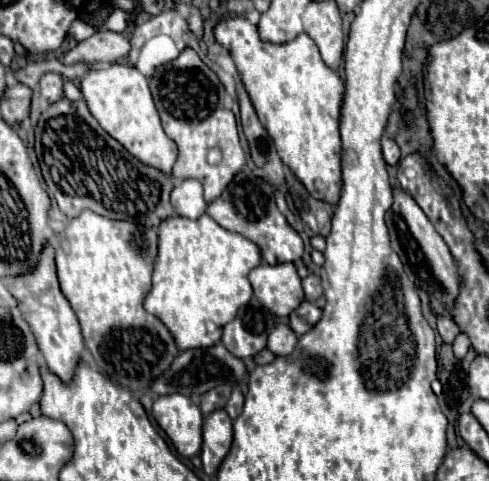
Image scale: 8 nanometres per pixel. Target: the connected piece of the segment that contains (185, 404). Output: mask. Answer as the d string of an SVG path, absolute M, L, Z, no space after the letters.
M163 395L153 403L153 417L173 441L183 457L193 457L201 451L203 415L197 405L185 395Z

